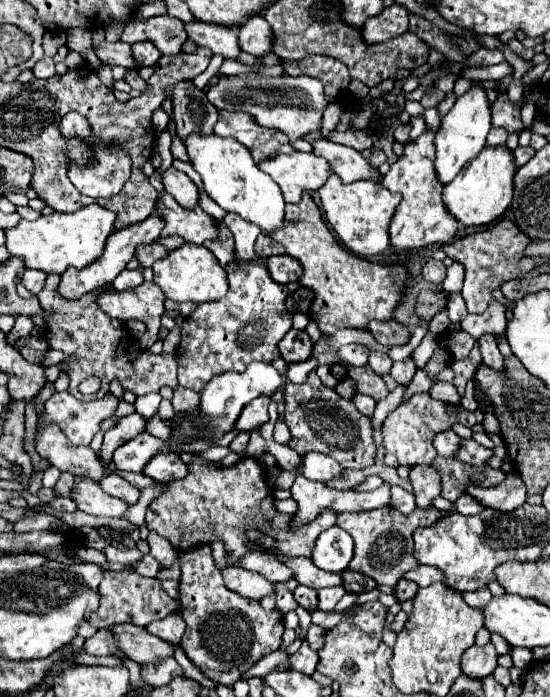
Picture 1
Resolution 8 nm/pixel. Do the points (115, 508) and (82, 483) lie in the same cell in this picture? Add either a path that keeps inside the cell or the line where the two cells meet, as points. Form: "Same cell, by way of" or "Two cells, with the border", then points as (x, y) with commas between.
Same cell, by way of (95, 501)

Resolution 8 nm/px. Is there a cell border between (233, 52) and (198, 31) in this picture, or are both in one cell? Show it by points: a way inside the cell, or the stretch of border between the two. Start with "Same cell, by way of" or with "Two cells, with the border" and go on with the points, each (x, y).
Same cell, by way of (224, 38)

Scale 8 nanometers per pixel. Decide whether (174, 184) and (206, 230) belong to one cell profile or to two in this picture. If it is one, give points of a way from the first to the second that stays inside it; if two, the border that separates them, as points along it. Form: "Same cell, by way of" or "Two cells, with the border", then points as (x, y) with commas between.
Two cells, with the border (164, 191), (168, 192), (171, 196), (173, 196), (173, 198), (175, 198), (175, 200), (183, 208), (191, 209), (197, 207), (198, 205)

